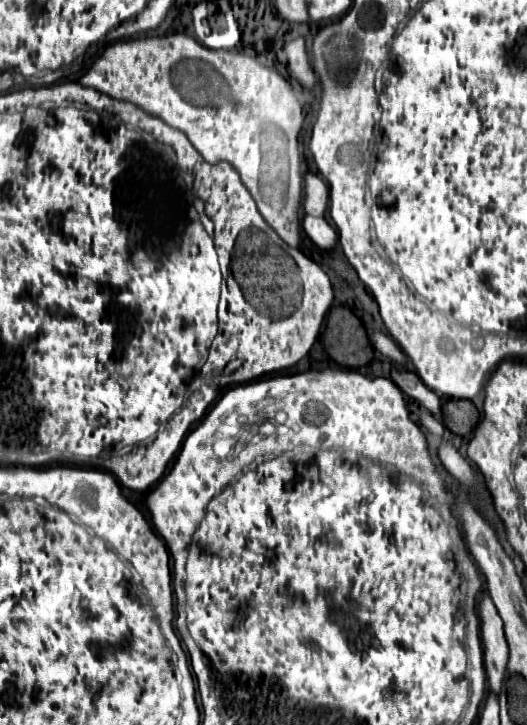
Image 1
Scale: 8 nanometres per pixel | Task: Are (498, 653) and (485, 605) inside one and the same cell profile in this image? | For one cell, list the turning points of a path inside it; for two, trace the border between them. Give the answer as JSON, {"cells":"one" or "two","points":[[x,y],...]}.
{"cells":"one","points":[[491,631]]}

